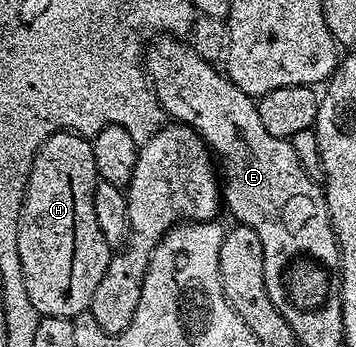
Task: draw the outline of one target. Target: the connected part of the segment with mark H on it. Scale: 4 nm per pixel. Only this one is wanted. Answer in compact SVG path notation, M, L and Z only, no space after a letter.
M57 131L55 134L49 135L47 141L43 141L43 145L39 145L39 149L33 158L29 180L25 186L25 196L19 213L19 229L17 230L19 261L23 261L23 285L27 285L27 297L31 297L31 305L35 305L38 316L76 320L86 314L91 305L91 297L95 297L95 289L99 289L99 281L103 281L103 273L107 273L111 249L107 245L102 231L99 230L99 221L95 221L95 189L98 182L93 145L86 136L77 135L74 131Z

